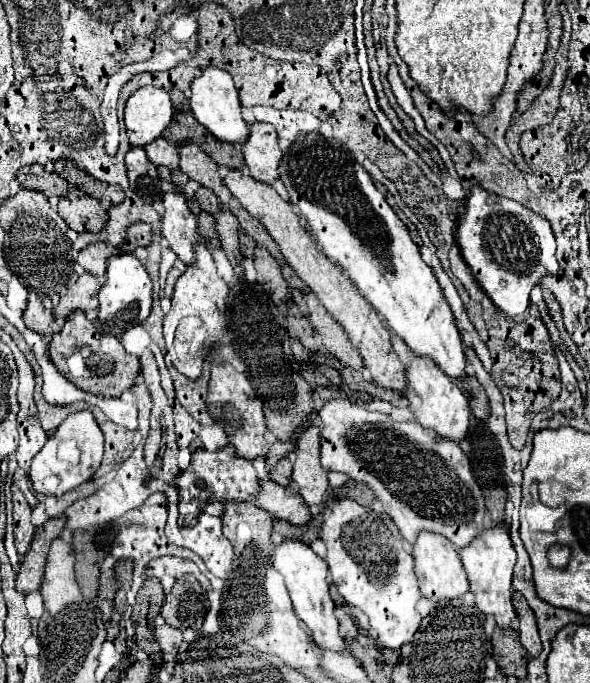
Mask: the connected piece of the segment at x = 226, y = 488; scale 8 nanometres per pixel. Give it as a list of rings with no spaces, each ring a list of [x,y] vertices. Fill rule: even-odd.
[[[227,446],[219,452],[207,452],[197,450],[191,456],[191,464],[185,472],[177,476],[177,488],[179,488],[179,526],[195,526],[199,514],[203,512],[203,506],[219,500],[219,502],[245,502],[257,496],[259,492],[259,478],[249,460],[237,454],[235,446]]]

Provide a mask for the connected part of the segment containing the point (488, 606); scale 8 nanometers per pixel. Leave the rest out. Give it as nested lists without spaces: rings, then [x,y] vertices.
[[[505,524],[483,530],[475,538],[475,542],[471,542],[467,548],[463,548],[459,552],[459,556],[461,556],[463,568],[469,576],[469,586],[471,586],[471,592],[475,594],[477,608],[487,616],[493,616],[497,626],[509,628],[513,624],[513,620],[517,618],[515,608],[511,604],[511,578],[513,578],[513,566],[515,566],[517,554],[513,550]]]

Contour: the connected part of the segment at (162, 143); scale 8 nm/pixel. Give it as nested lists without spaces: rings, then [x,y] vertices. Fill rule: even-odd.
[[[157,138],[155,142],[147,144],[145,146],[145,152],[147,152],[147,158],[159,166],[167,166],[171,172],[179,168],[179,152],[177,152],[177,146],[173,146],[171,142],[167,142],[165,138]]]

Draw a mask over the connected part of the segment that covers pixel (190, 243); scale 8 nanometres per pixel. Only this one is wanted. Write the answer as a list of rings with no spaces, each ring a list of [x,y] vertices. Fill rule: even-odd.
[[[167,192],[163,198],[165,214],[161,232],[169,240],[169,248],[187,264],[195,264],[193,248],[201,240],[197,232],[197,216],[189,210],[183,194],[179,192]]]

